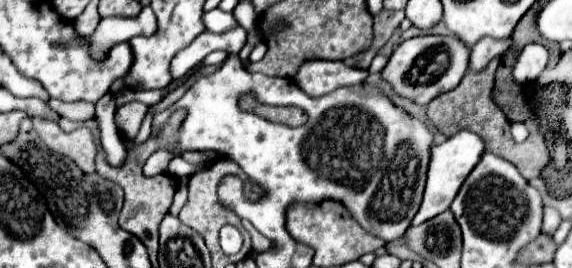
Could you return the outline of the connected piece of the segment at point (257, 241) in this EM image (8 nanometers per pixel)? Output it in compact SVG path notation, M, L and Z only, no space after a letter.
M242 220L242 224L248 232L250 232L251 240L252 240L252 248L257 252L263 252L270 248L272 248L272 244L270 244L270 240L268 238L264 238L256 228L247 220Z

